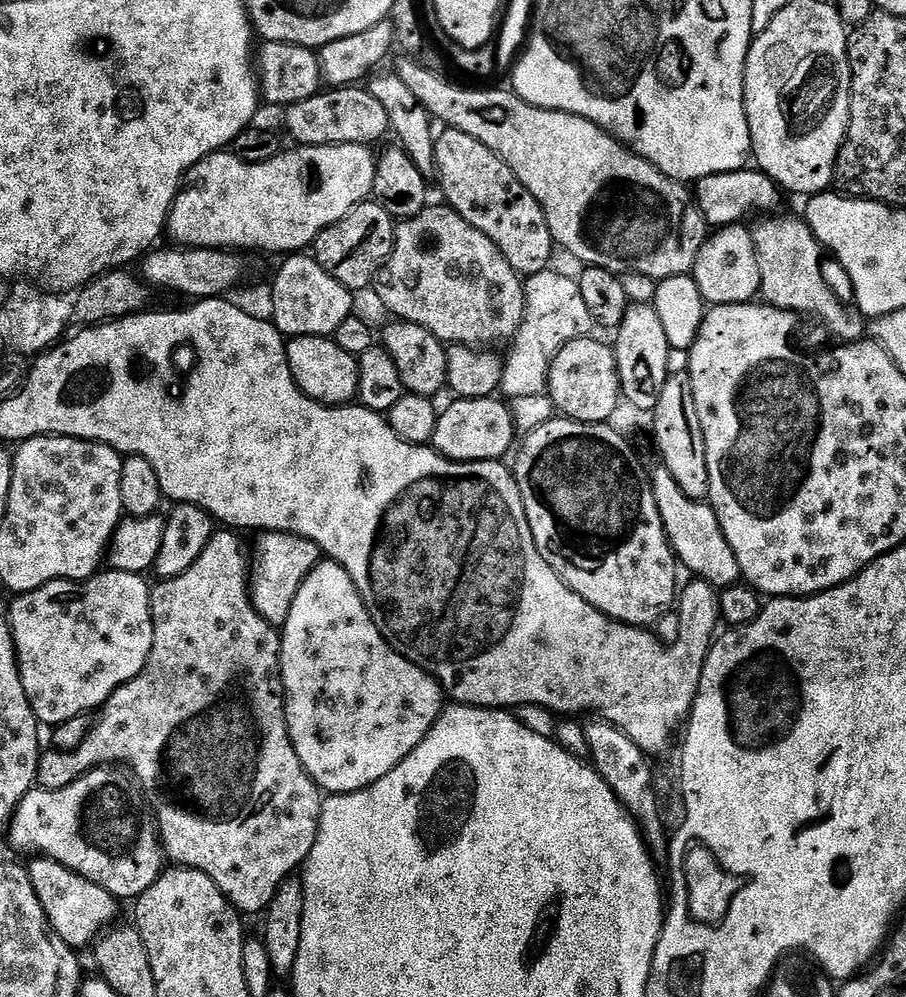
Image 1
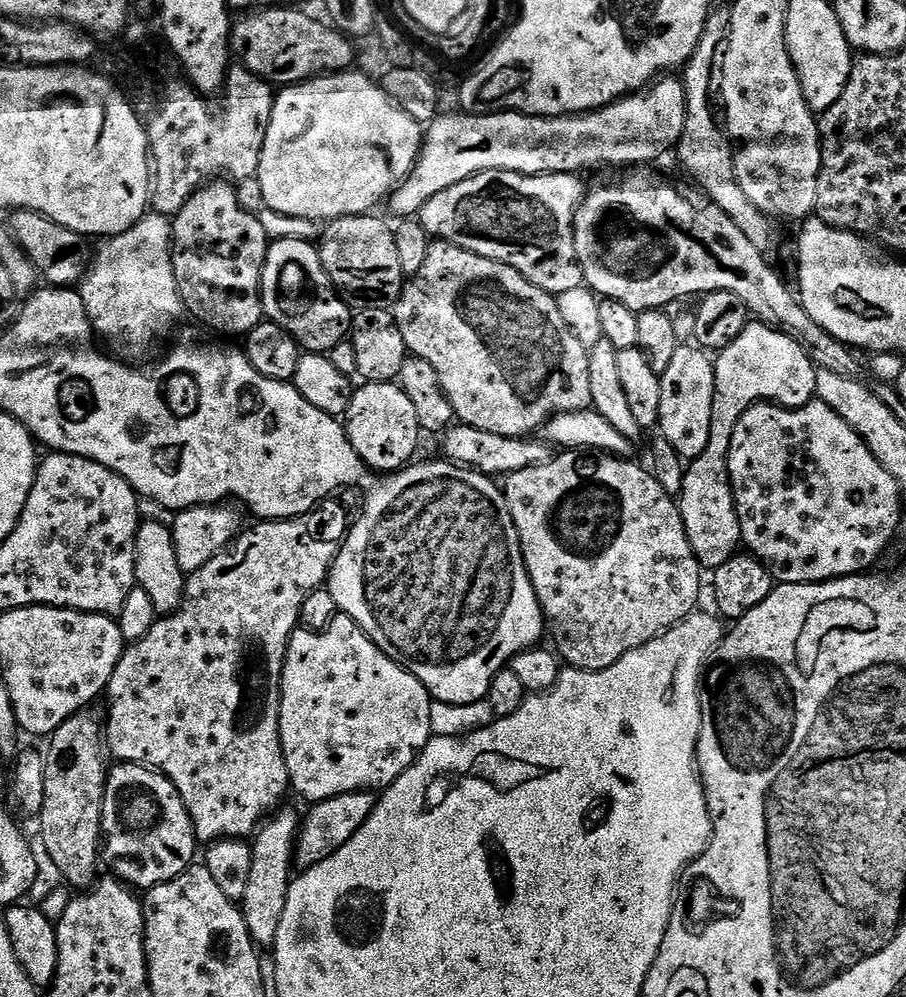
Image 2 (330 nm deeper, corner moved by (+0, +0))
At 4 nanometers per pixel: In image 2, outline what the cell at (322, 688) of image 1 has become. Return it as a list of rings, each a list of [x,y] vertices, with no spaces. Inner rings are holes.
[[[338,614],[325,628],[319,630],[297,630],[288,639],[288,653],[284,659],[284,673],[280,679],[280,741],[286,758],[288,783],[293,793],[305,796],[308,802],[334,798],[347,792],[380,790],[393,784],[398,777],[415,762],[422,749],[433,737],[431,730],[431,706],[433,699],[424,684],[414,674],[410,674],[396,660],[391,660],[384,651],[371,640],[362,629],[346,615]]]

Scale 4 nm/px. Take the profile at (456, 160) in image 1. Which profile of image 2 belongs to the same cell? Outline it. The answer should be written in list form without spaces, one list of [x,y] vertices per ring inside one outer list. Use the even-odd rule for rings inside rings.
[[[502,170],[479,172],[476,176],[458,182],[458,186],[442,190],[442,194],[434,194],[434,198],[430,198],[426,206],[422,206],[418,219],[429,237],[445,240],[482,258],[508,264],[514,270],[518,270],[522,278],[526,278],[543,292],[558,297],[564,291],[581,287],[584,284],[584,275],[574,246],[574,204],[568,200],[556,200],[555,194],[552,193],[556,180],[555,175],[523,176],[517,172]]]

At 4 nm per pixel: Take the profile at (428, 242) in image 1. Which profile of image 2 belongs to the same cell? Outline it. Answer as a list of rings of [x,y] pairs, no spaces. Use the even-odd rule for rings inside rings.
[[[445,240],[429,243],[426,262],[418,270],[418,274],[405,283],[404,293],[394,305],[394,323],[402,332],[407,351],[411,355],[430,362],[430,366],[434,366],[438,374],[438,382],[442,382],[444,393],[451,398],[456,420],[461,425],[499,436],[528,438],[535,433],[532,432],[535,428],[536,431],[543,429],[545,422],[556,413],[581,412],[592,403],[590,398],[590,349],[582,344],[563,321],[562,314],[559,313],[557,297],[551,296],[549,292],[543,292],[538,286],[522,278],[522,274],[518,274],[518,270],[514,270],[508,264],[482,258],[470,250],[462,250]]]

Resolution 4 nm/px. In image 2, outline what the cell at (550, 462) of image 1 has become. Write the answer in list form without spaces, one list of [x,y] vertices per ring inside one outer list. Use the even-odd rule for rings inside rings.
[[[564,450],[553,455],[552,459],[545,464],[536,464],[532,468],[523,468],[511,473],[502,484],[504,497],[514,518],[514,526],[518,526],[526,570],[538,594],[538,602],[544,612],[550,640],[552,636],[553,642],[556,643],[555,651],[565,665],[581,668],[587,672],[597,672],[606,670],[606,666],[614,666],[614,662],[630,654],[630,650],[638,650],[638,646],[646,646],[646,642],[650,642],[655,636],[660,636],[669,628],[681,624],[691,612],[697,611],[699,605],[696,603],[700,600],[702,569],[696,560],[696,555],[692,552],[677,501],[668,496],[647,467],[639,468],[638,465],[631,464],[632,462],[631,459],[611,454],[577,454],[572,450]]]

